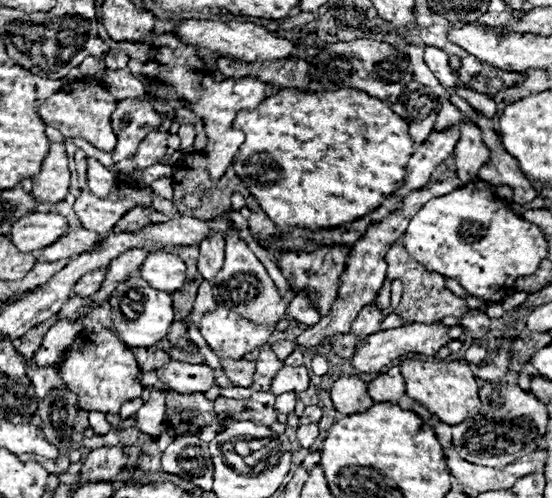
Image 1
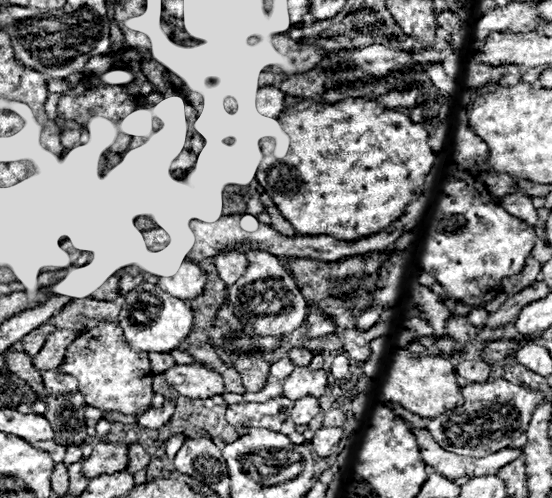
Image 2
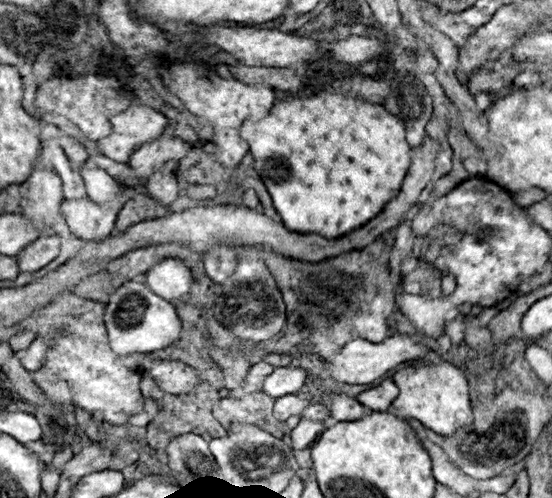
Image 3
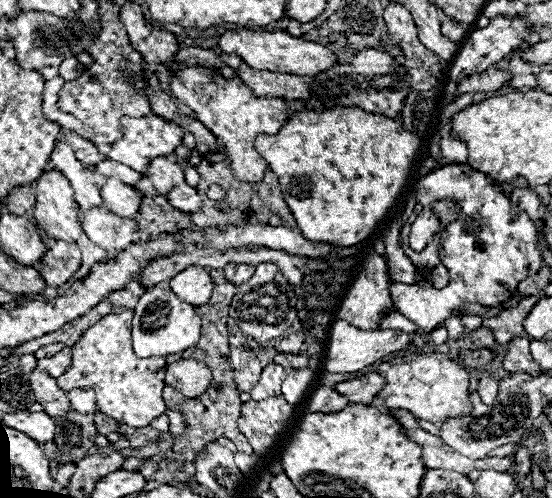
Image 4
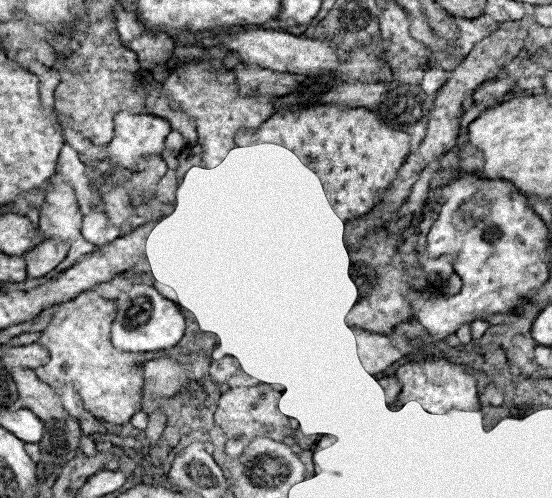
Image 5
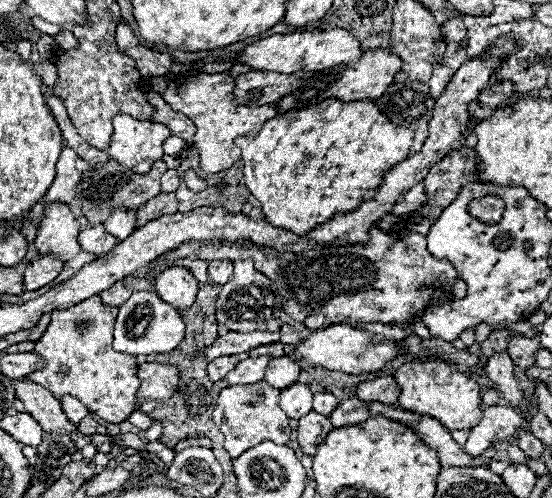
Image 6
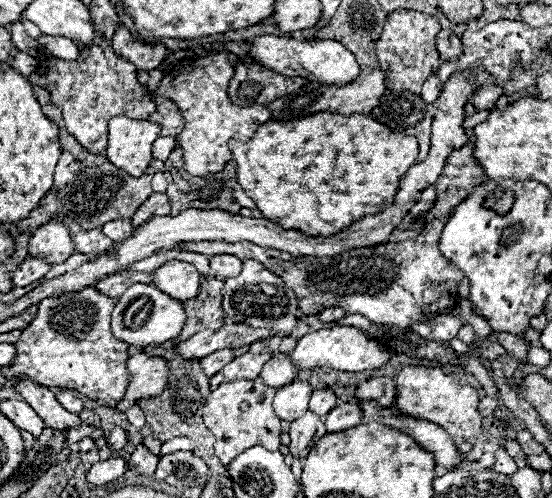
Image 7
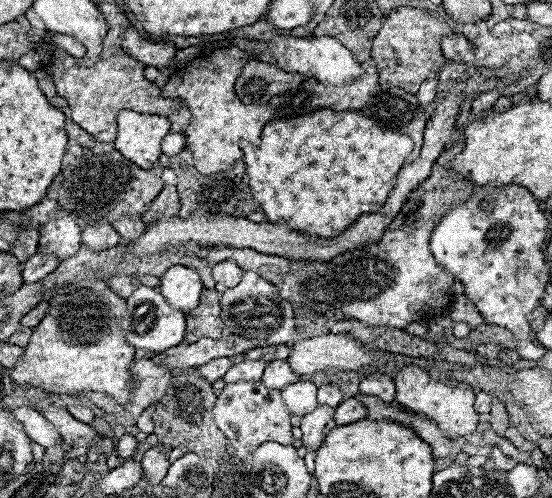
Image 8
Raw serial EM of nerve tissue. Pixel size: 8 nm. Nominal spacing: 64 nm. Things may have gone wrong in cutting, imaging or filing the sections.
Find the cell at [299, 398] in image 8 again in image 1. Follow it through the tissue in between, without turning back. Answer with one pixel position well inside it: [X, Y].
[285, 404]

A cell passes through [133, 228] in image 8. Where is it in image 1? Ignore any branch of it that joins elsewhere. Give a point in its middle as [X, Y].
[100, 182]

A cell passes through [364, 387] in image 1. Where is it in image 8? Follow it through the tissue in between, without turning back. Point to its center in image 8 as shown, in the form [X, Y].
[348, 413]

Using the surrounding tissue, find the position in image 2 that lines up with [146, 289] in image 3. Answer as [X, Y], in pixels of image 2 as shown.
[161, 291]

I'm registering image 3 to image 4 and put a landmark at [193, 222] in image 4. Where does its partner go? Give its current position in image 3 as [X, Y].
[172, 208]

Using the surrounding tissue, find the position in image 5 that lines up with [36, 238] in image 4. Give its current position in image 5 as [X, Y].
[33, 233]

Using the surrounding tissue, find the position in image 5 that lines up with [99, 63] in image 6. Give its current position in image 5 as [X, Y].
[100, 63]

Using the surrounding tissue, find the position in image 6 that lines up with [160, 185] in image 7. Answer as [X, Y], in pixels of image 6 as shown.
[171, 181]

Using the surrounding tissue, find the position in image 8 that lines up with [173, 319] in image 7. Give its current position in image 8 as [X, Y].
[174, 327]

